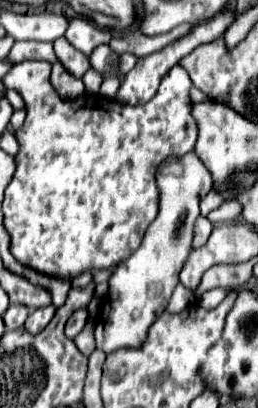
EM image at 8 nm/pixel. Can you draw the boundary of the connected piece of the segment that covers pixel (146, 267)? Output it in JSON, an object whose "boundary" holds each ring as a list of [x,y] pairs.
{"boundary":[[[191,151],[183,157],[169,157],[157,167],[157,187],[159,187],[159,213],[155,221],[149,225],[141,247],[129,261],[121,261],[117,265],[115,273],[109,279],[109,297],[107,303],[103,301],[101,315],[97,317],[95,323],[95,339],[97,339],[97,349],[111,353],[121,347],[137,347],[141,341],[147,337],[149,325],[165,311],[167,301],[179,283],[179,271],[181,265],[185,263],[185,257],[191,253],[191,239],[193,239],[193,223],[199,217],[199,201],[213,189],[213,179],[211,173],[205,169],[201,159]]]}

